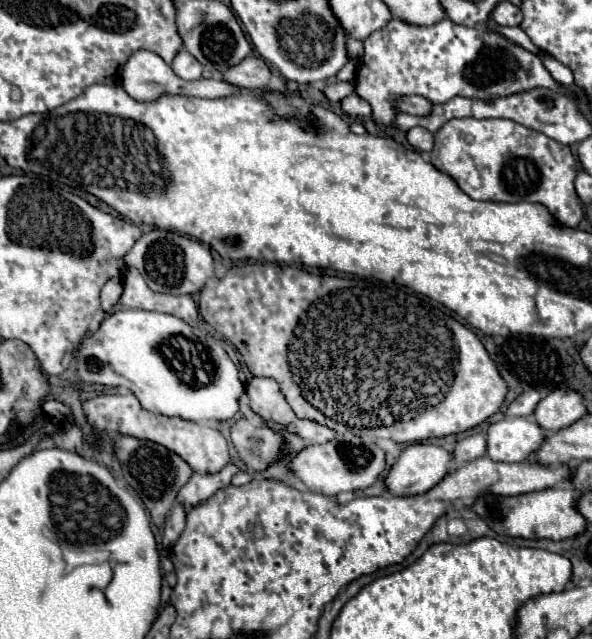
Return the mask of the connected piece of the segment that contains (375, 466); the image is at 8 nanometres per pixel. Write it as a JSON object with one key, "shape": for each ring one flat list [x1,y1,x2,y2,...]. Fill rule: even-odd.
{"shape":[[342,435,338,441,328,441,324,445,308,445,298,453,292,461,290,469,294,471,296,479,300,479,308,489,322,495,338,495,342,491,358,491,372,487,386,467,386,453,374,441,356,437,356,435]]}

